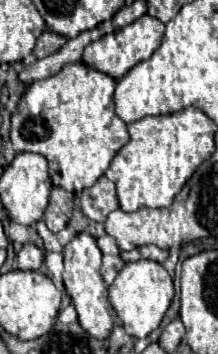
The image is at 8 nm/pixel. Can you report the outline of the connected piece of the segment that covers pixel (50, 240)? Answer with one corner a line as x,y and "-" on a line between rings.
43,220
37,222
35,230
37,230
37,234
43,238
43,242
45,242
45,250
47,250
47,252
61,252
61,250
63,250
63,246
61,246
59,240
57,240
57,236
45,226

